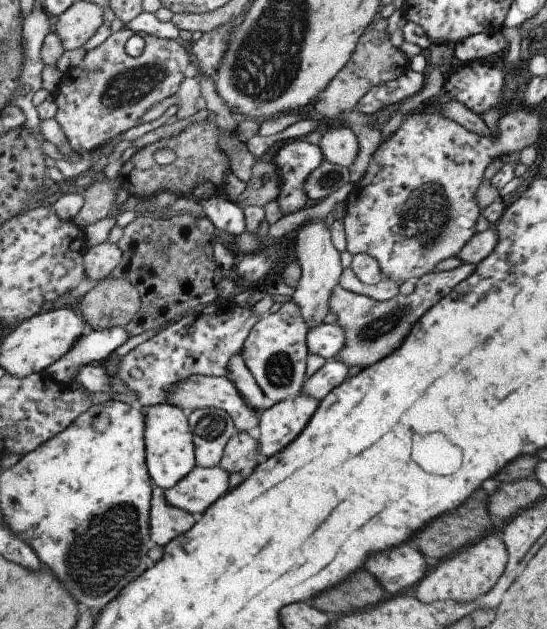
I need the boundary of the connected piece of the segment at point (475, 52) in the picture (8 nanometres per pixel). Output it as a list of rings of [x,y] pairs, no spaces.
[[[500,32],[475,34],[454,45],[452,58],[448,59],[448,63],[453,65],[466,61],[483,60],[503,54],[506,50],[507,41]]]

